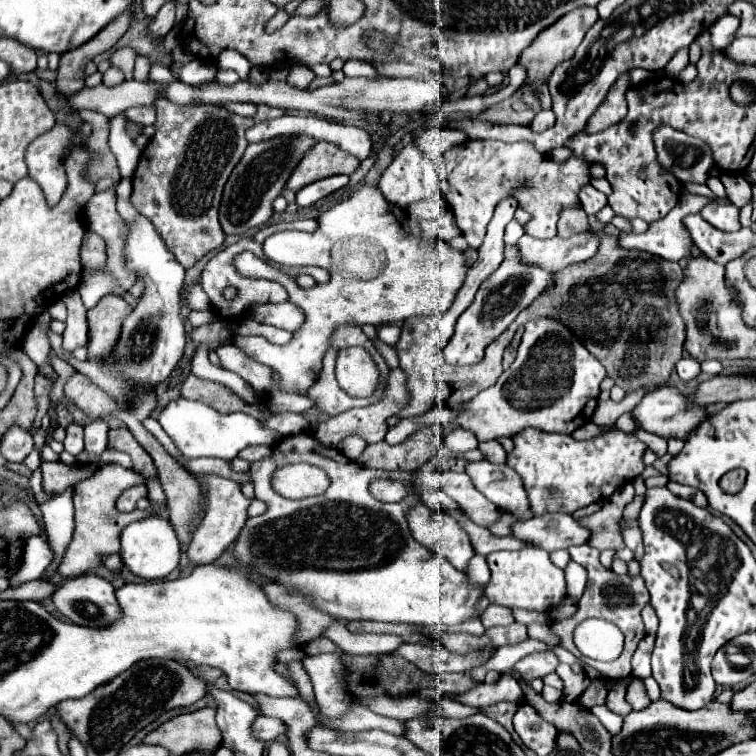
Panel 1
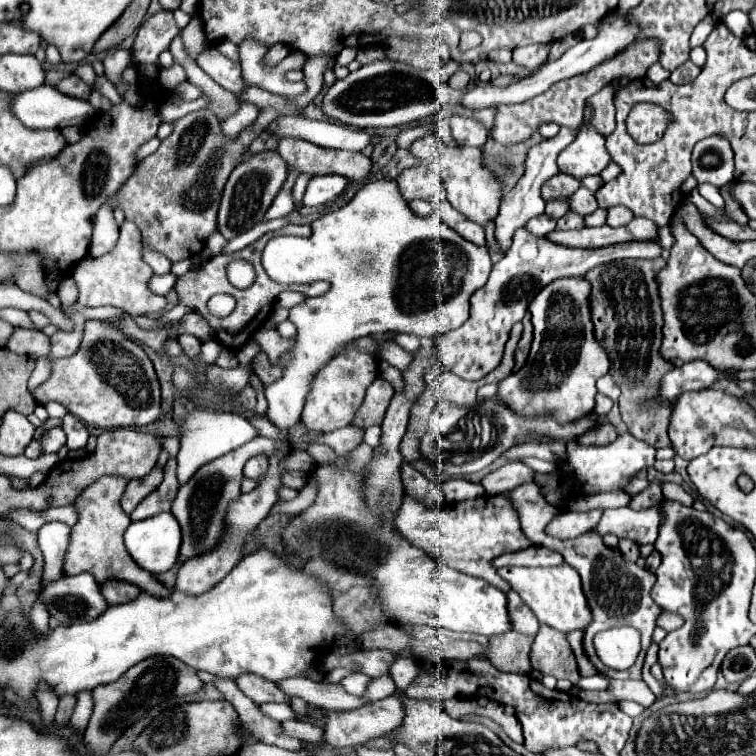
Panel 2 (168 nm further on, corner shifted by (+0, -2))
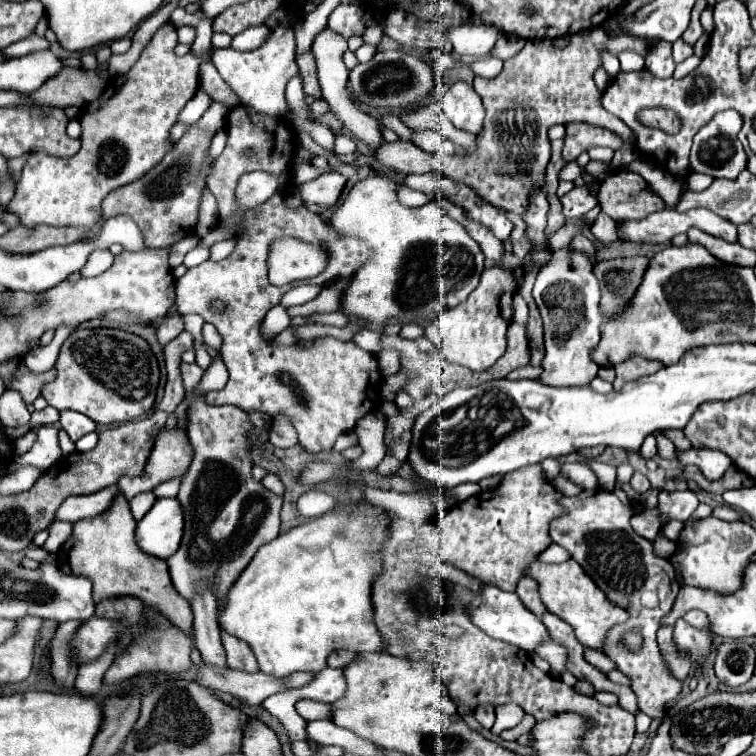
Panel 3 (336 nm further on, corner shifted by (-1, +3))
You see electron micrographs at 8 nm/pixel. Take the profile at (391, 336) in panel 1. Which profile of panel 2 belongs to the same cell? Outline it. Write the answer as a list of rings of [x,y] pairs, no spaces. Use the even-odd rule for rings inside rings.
[[[405,333],[395,335],[395,343],[397,343],[399,347],[403,347],[405,351],[409,351],[409,353],[413,353],[413,351],[417,351],[417,349],[421,347],[419,337],[415,337],[415,335],[405,335]]]

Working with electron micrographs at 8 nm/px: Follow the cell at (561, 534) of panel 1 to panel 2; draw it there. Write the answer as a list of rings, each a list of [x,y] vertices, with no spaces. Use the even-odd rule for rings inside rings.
[[[661,503],[643,511],[621,507],[621,509],[605,509],[595,531],[599,531],[601,535],[617,533],[617,537],[629,537],[645,545],[645,543],[655,543],[661,523],[663,523]]]

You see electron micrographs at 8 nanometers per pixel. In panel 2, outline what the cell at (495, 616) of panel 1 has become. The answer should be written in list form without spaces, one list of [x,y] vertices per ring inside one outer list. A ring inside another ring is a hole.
[[[513,589],[507,593],[507,599],[509,599],[509,613],[515,625],[513,629],[535,637],[539,631],[539,619],[535,617],[535,613],[523,603],[523,599]]]

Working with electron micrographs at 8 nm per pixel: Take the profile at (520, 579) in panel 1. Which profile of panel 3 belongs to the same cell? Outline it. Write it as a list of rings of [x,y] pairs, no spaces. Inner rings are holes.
[[[566,560],[562,564],[542,564],[542,562],[532,562],[526,572],[528,578],[534,578],[538,582],[538,592],[540,592],[540,600],[544,602],[546,610],[552,612],[554,616],[562,618],[564,622],[568,622],[574,632],[576,638],[580,640],[580,644],[584,648],[594,648],[594,650],[602,650],[604,644],[604,634],[610,626],[624,622],[626,620],[626,612],[614,604],[610,604],[606,600],[606,596],[602,594],[602,590],[598,590],[598,586],[594,586],[592,578],[584,574],[584,570],[580,568],[580,564],[576,560]]]

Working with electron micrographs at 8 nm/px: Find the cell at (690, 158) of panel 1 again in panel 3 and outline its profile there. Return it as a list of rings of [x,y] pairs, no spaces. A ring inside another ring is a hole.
[[[726,110],[726,112],[718,112],[712,120],[716,120],[716,122],[708,122],[694,136],[690,166],[694,172],[710,174],[714,178],[730,178],[732,180],[742,172],[742,168],[746,164],[744,150],[742,150],[742,144],[738,140],[738,132],[742,128],[742,116],[738,116],[734,110]]]

